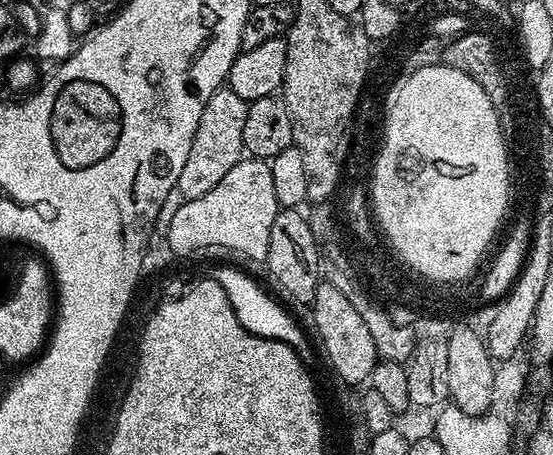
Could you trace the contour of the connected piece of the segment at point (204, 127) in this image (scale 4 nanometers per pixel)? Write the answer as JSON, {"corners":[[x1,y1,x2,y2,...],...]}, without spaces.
{"corners":[[223,86,208,98,208,106,204,106,204,114,200,114,200,126,192,138,192,150,188,150,188,162,184,162,184,170,180,170,178,189,184,200,200,198,200,194,208,194,212,186,232,170,238,161,243,159,244,118,248,104,235,94,229,86]]}

